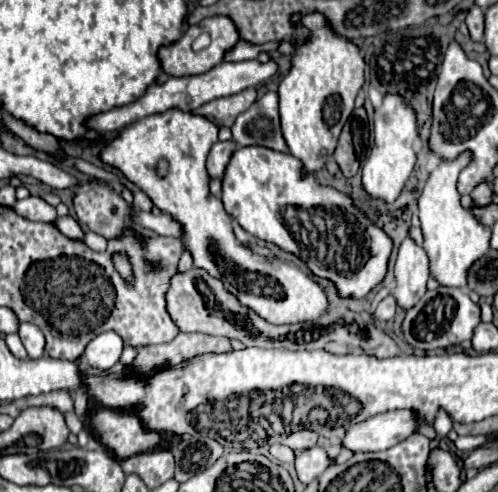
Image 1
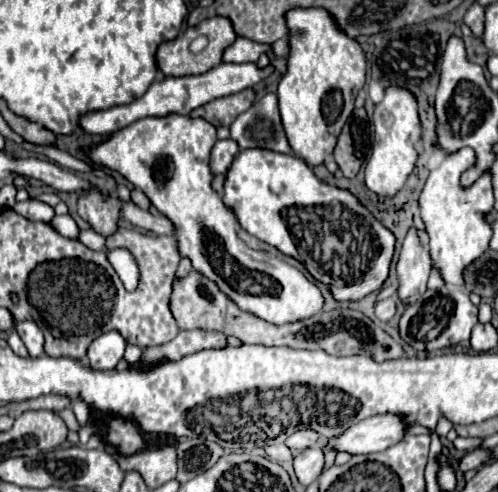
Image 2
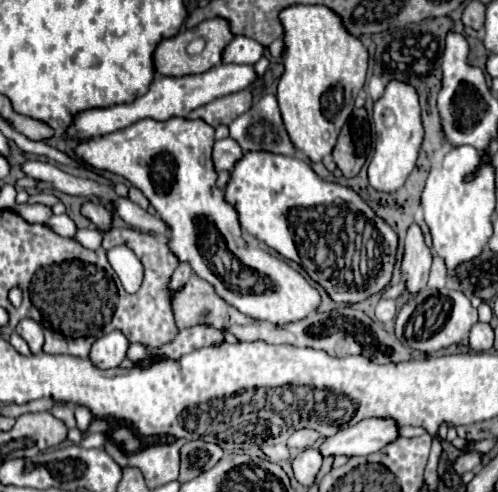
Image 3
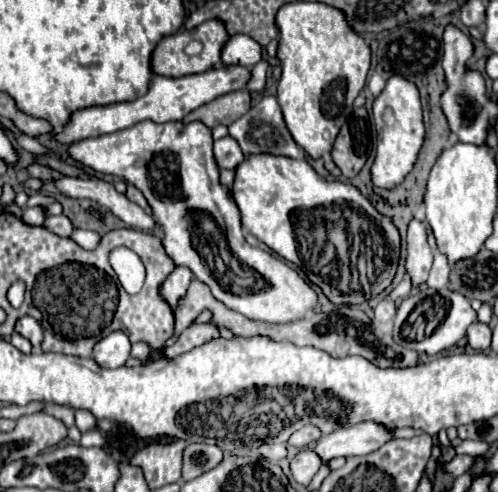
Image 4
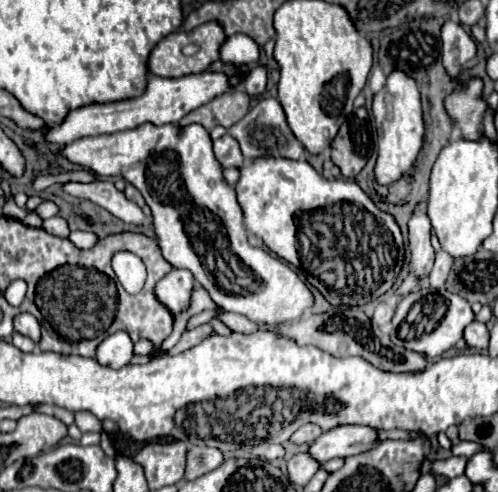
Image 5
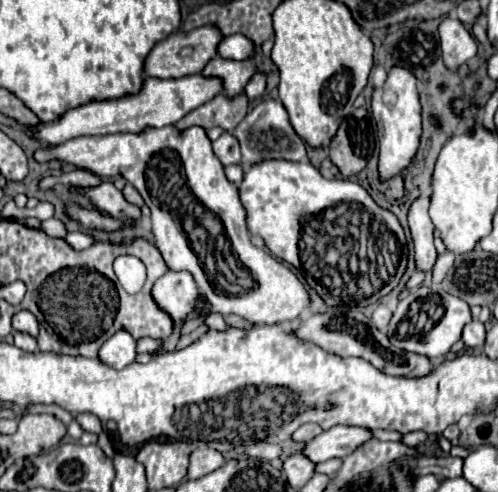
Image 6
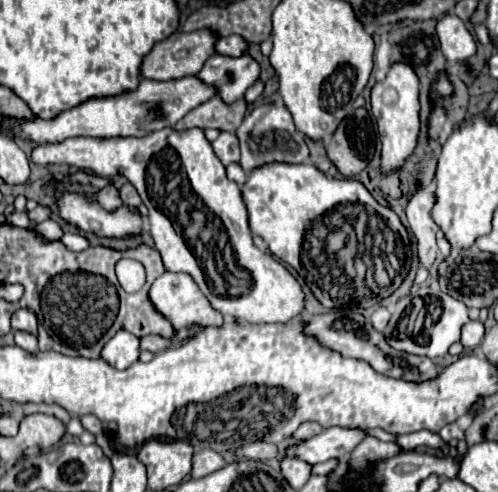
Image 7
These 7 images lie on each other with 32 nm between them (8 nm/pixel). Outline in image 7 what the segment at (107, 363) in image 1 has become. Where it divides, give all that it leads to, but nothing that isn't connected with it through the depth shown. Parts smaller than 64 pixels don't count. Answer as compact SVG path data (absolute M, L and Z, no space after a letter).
M128 330L116 332L116 336L104 346L102 358L118 370L126 370L140 358L140 338Z

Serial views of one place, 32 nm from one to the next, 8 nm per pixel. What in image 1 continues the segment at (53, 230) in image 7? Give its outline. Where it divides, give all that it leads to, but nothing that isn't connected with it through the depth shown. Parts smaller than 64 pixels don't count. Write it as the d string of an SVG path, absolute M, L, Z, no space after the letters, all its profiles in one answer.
M60 216L60 218L56 218L54 226L56 226L64 236L68 236L68 238L80 240L80 236L82 236L82 228L78 226L78 222L76 222L72 216Z

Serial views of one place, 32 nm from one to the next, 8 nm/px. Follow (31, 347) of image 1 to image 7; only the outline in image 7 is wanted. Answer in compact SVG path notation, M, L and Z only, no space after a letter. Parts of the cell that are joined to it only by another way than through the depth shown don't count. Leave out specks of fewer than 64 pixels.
M20 308L12 314L12 330L24 330L36 334L36 316L28 308Z

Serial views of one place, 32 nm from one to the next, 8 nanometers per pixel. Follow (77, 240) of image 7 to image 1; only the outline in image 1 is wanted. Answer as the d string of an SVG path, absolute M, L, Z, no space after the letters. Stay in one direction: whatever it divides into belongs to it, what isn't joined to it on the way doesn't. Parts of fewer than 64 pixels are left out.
M86 232L84 238L82 238L82 242L84 242L88 248L96 250L96 252L104 252L104 250L106 250L106 238L100 236L100 234L94 234L94 232Z

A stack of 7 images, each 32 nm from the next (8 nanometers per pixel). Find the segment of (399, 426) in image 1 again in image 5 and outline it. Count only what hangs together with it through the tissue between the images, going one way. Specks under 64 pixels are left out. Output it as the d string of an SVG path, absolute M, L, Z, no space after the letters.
M336 426L324 434L320 434L308 448L308 454L318 460L326 462L330 458L346 458L356 452L364 452L378 442L374 428L364 426Z

